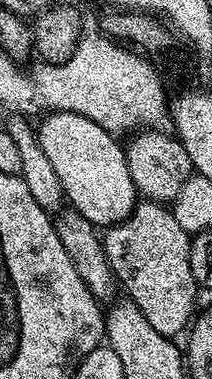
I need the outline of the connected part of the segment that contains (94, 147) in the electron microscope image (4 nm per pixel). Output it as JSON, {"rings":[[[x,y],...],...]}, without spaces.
{"rings":[[[50,110],[45,117],[41,124],[39,122],[36,124],[37,140],[43,153],[47,153],[47,157],[51,160],[51,165],[59,177],[59,185],[63,185],[63,193],[71,204],[72,210],[87,217],[87,221],[91,221],[98,229],[113,227],[124,221],[137,206],[139,196],[131,181],[131,169],[127,169],[125,148],[119,142],[118,136],[95,125],[91,117],[83,117],[79,113]]]}

